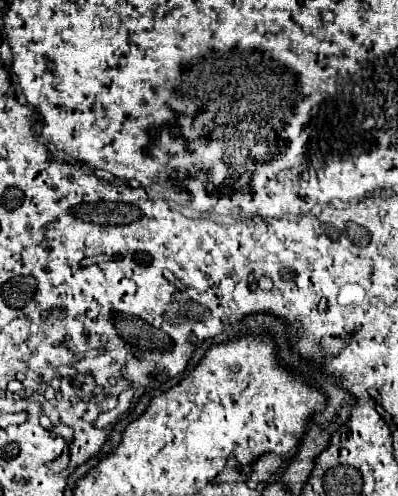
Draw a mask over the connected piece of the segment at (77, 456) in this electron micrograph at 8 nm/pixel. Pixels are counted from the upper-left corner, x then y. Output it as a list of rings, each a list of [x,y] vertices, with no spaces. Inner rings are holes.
[[[100,429],[104,430],[104,440],[100,440],[100,432],[90,430],[88,432],[74,432],[74,444],[68,446],[68,452],[70,452],[72,470],[76,468],[75,465],[84,464],[88,462],[90,458],[94,458],[94,454],[104,446],[108,434],[111,433],[111,429]]]

